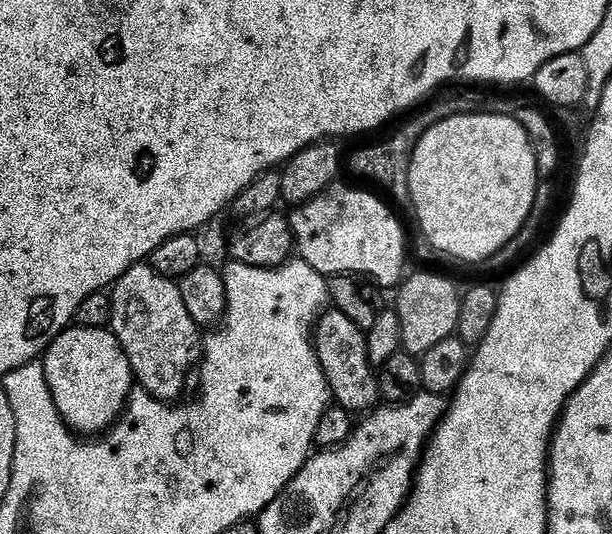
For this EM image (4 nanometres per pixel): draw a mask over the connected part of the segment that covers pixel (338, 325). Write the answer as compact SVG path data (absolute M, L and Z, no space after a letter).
M332 307L321 316L314 326L314 344L316 358L326 375L331 400L339 408L345 409L353 415L364 415L375 410L381 400L380 386L377 374L368 358L368 339L365 330L350 323L350 319L346 319L346 315L342 315Z

